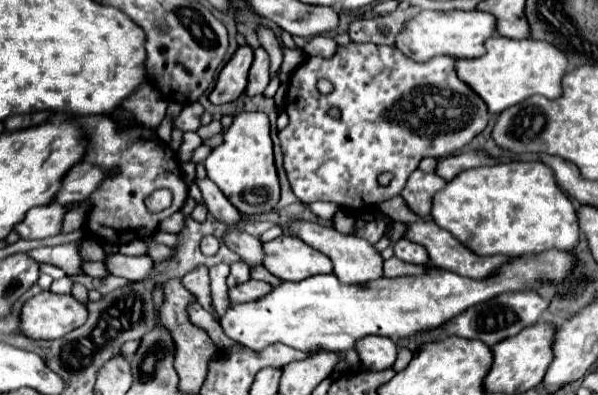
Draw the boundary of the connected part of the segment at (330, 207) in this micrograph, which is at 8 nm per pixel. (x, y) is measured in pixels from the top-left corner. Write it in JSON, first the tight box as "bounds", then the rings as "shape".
{"bounds":[310,202,340,220],"shape":[[[314,202],[314,204],[310,204],[310,208],[316,216],[320,216],[324,220],[332,220],[332,216],[340,210],[340,206],[334,202]]]}

